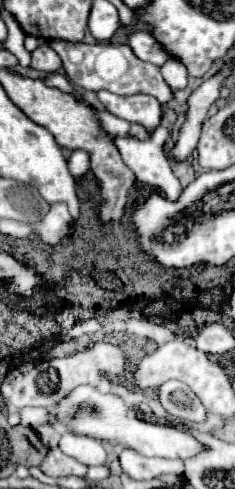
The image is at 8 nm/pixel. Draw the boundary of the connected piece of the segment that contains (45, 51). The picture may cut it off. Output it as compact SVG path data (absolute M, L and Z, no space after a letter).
M45 41L43 45L39 45L39 47L31 53L31 57L33 57L31 67L37 69L37 71L55 73L55 71L61 69L61 59L59 59L59 55L51 49L49 41Z

